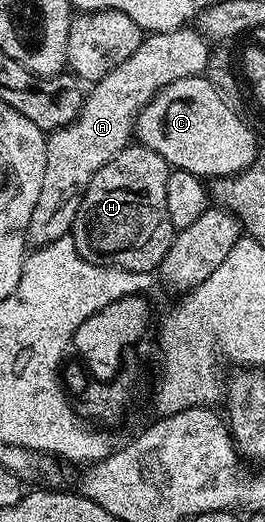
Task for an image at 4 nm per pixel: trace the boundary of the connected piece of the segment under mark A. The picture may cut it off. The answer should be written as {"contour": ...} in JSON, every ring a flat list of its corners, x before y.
{"contour":[[197,28,150,33,142,37,139,48,135,48,135,52,131,52,119,68,92,83,77,119,52,131,46,142,44,139,47,164,43,172,43,188,39,188,39,200,35,204,35,212,31,212,27,231,28,241,34,247,45,246,72,231,81,197,91,184,93,174,130,145,135,134,137,113,167,84,180,78,204,75,210,49,210,39]]}

